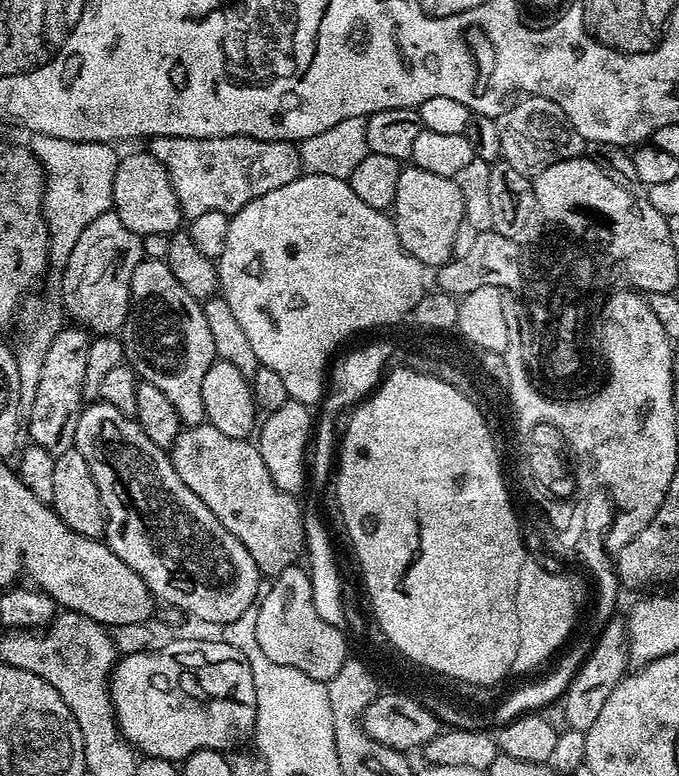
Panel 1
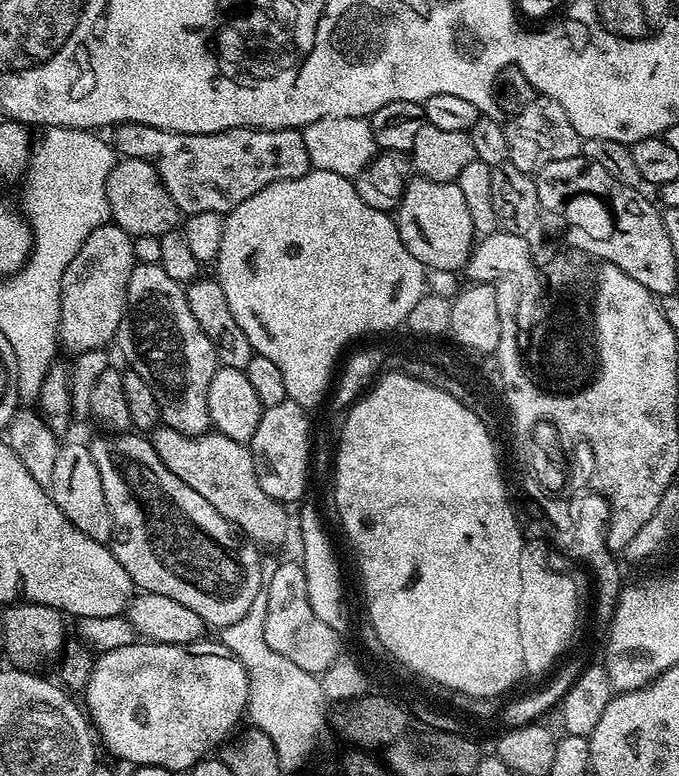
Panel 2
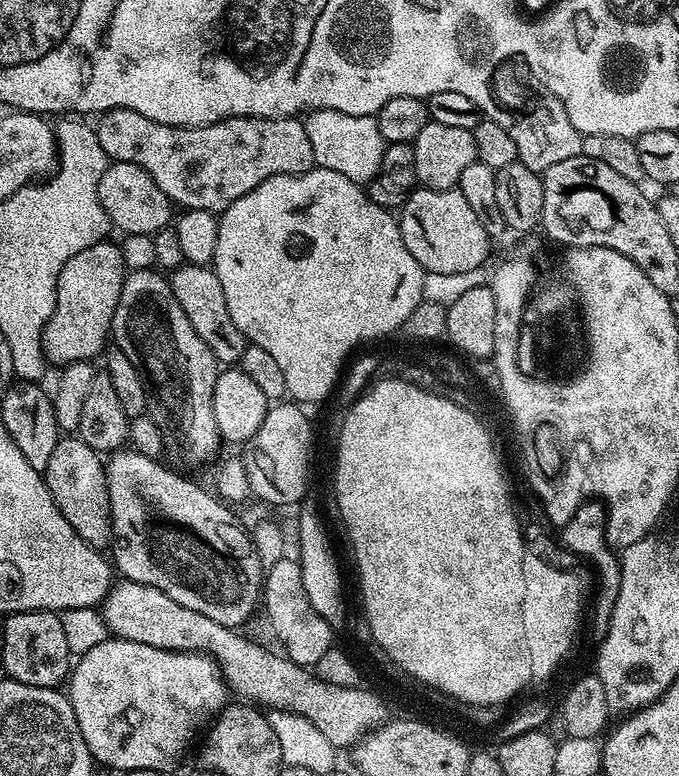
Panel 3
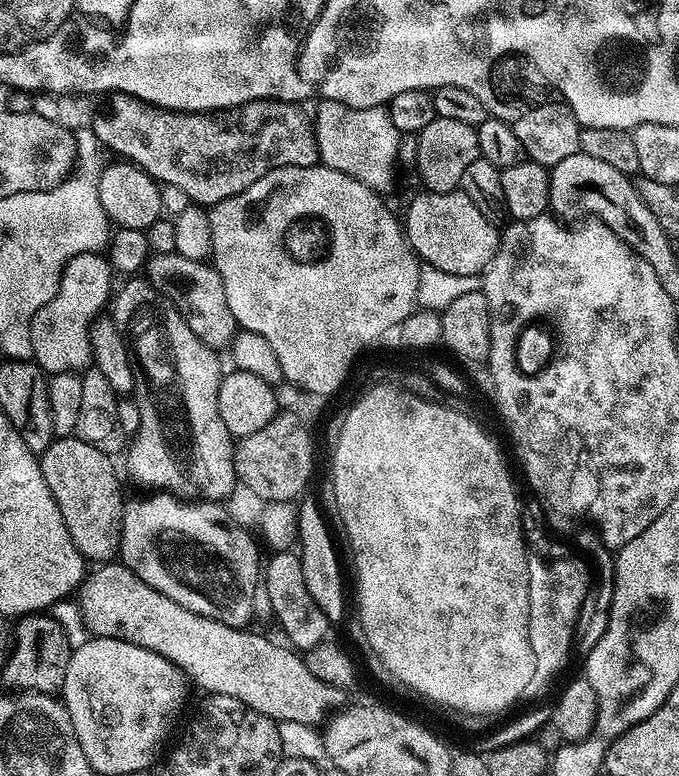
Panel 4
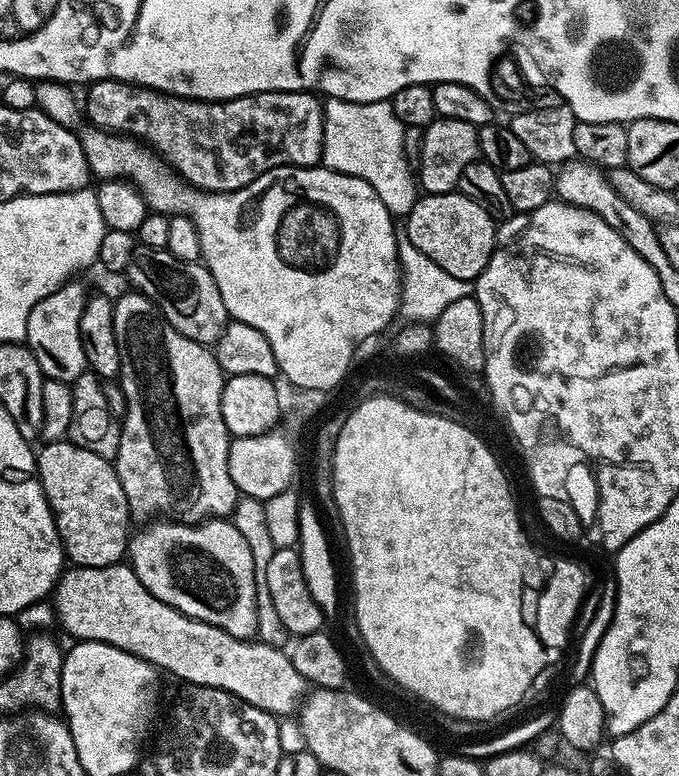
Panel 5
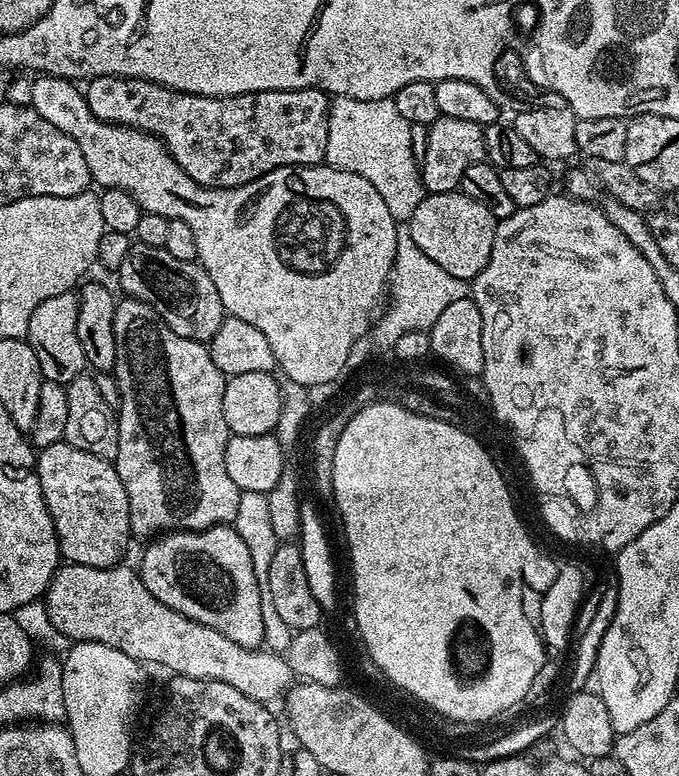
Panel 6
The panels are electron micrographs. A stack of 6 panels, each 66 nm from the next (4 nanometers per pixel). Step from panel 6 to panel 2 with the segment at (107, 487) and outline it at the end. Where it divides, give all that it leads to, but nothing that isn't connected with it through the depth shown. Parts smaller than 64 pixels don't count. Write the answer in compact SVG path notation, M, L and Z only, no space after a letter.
M61 443L58 450L58 463L54 465L54 478L50 485L52 501L66 514L66 518L86 538L94 538L94 542L108 544L112 539L112 515L110 506L106 506L106 494L102 490L102 477L98 474L98 466L94 466L91 447L84 444Z

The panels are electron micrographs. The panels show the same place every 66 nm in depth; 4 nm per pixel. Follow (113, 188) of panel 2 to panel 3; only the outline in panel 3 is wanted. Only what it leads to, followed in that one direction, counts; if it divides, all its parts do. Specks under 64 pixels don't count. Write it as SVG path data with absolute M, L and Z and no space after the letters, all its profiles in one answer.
M131 162L109 163L98 182L98 198L102 202L102 210L106 210L109 225L113 229L121 228L124 234L153 237L174 220L174 205L166 194L162 194L162 190L158 190L158 182L154 182L142 166Z

